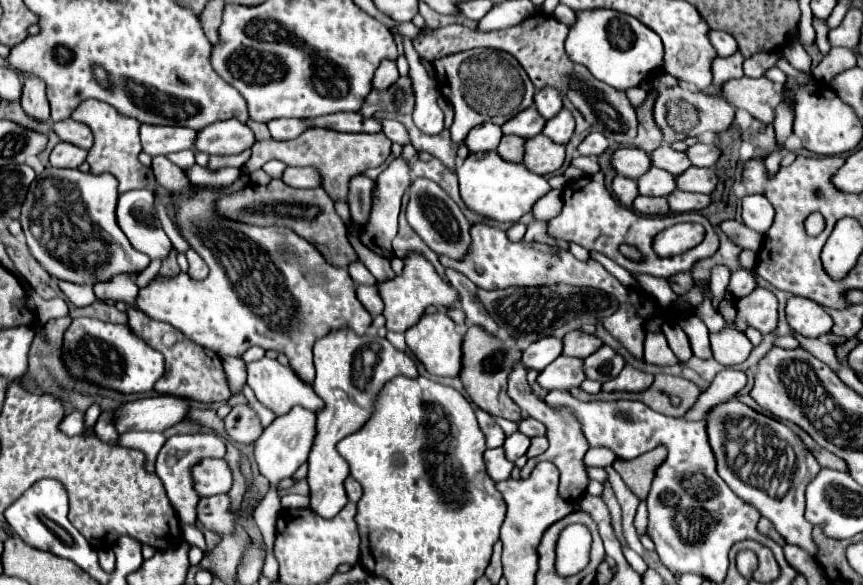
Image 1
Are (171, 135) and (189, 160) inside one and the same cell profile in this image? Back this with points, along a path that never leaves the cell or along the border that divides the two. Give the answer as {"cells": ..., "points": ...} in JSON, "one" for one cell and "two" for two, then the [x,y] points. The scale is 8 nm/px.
{"cells":"two","points":[[167,157],[172,153],[182,152],[183,150],[192,151]]}

